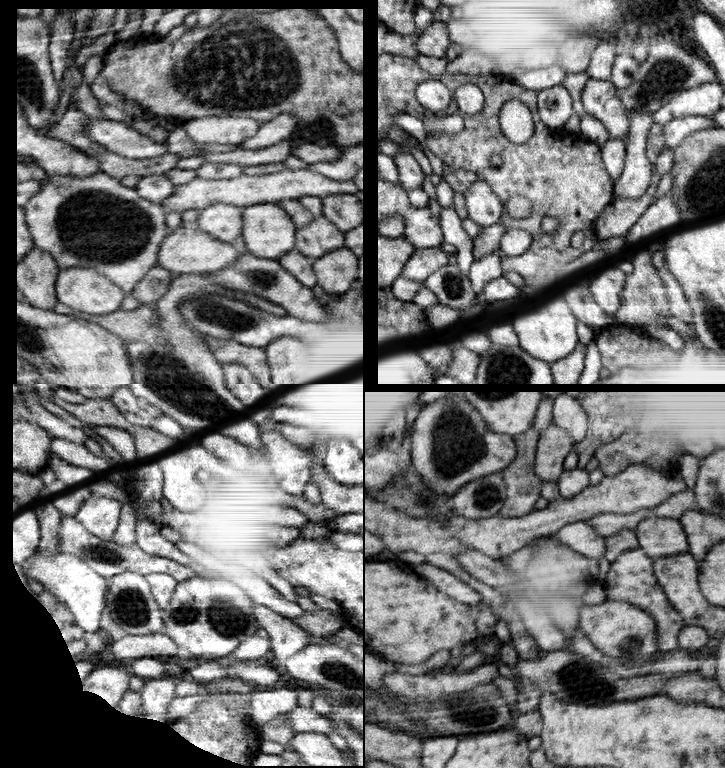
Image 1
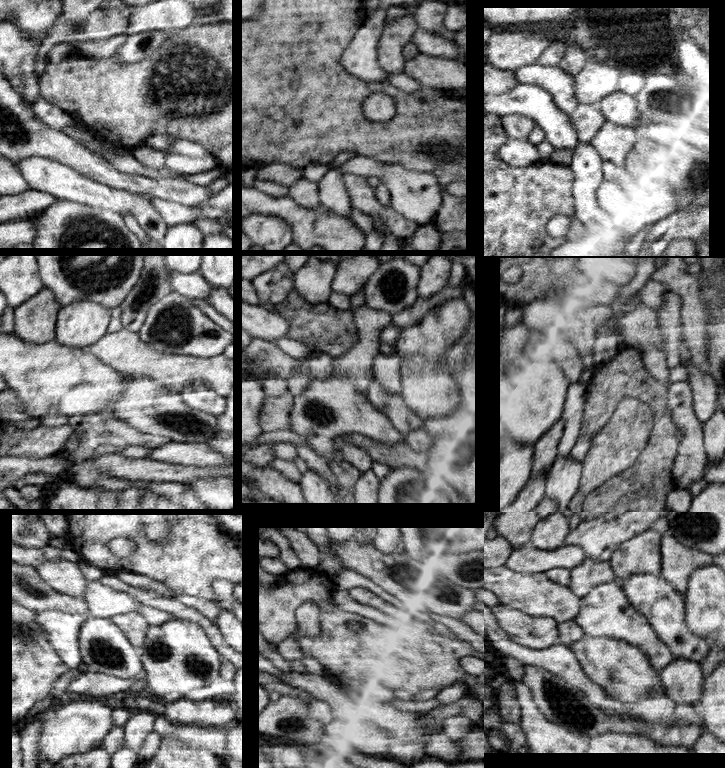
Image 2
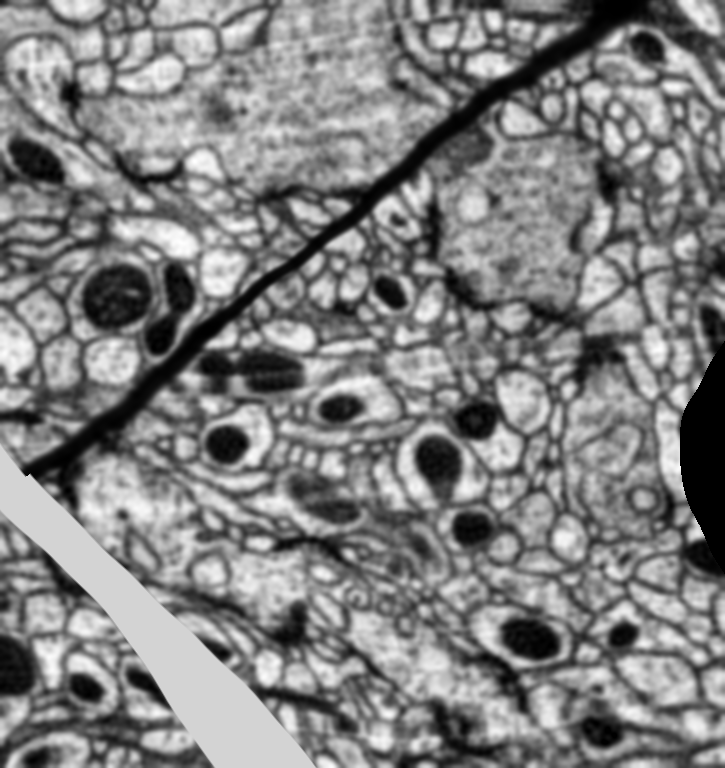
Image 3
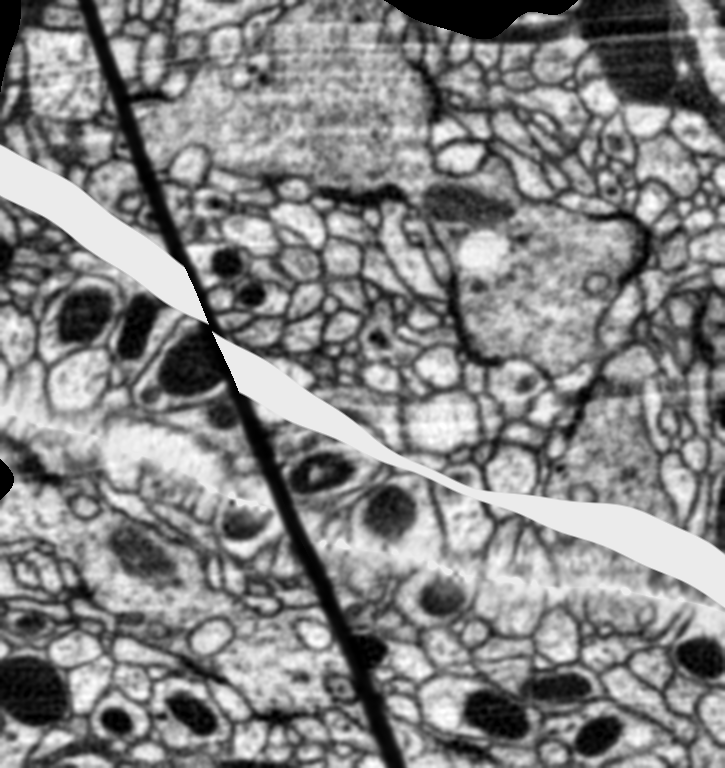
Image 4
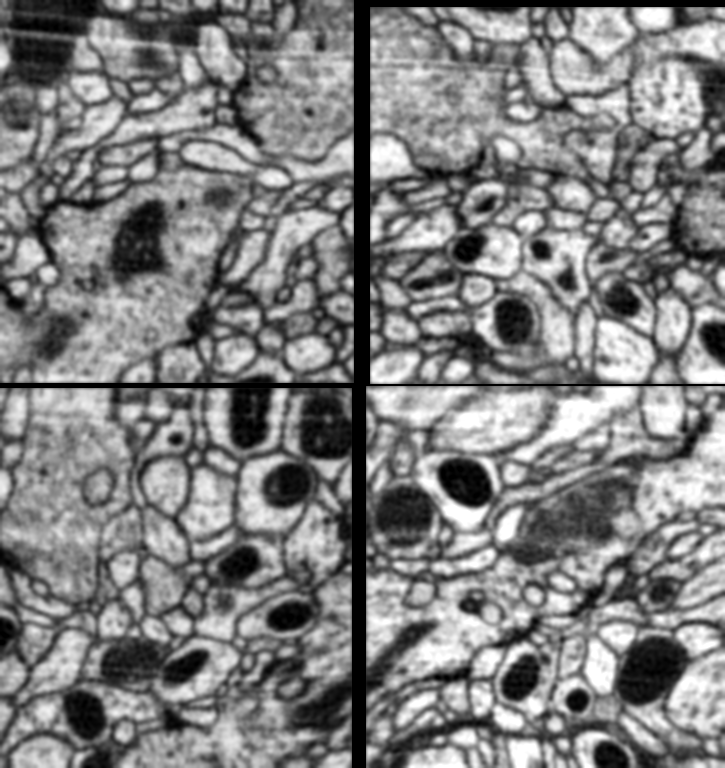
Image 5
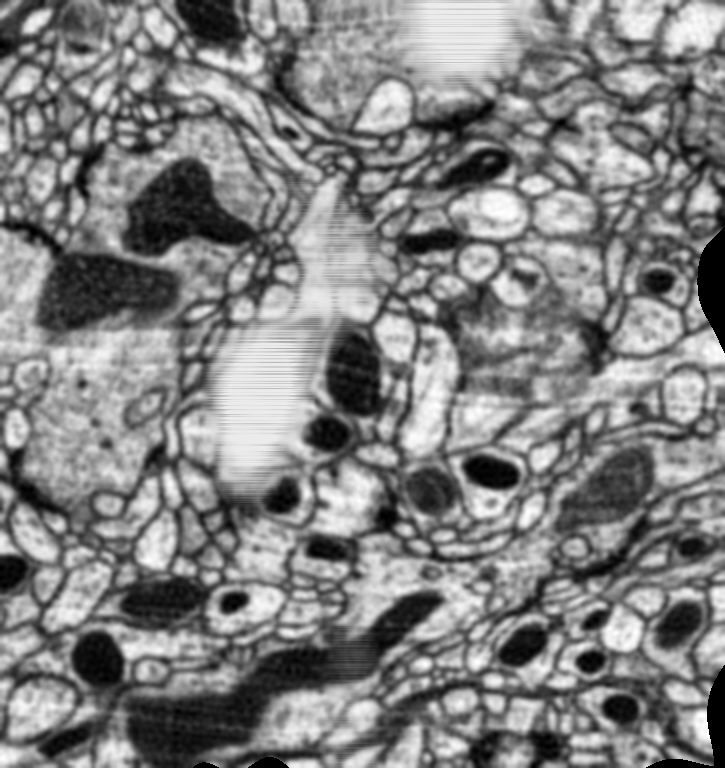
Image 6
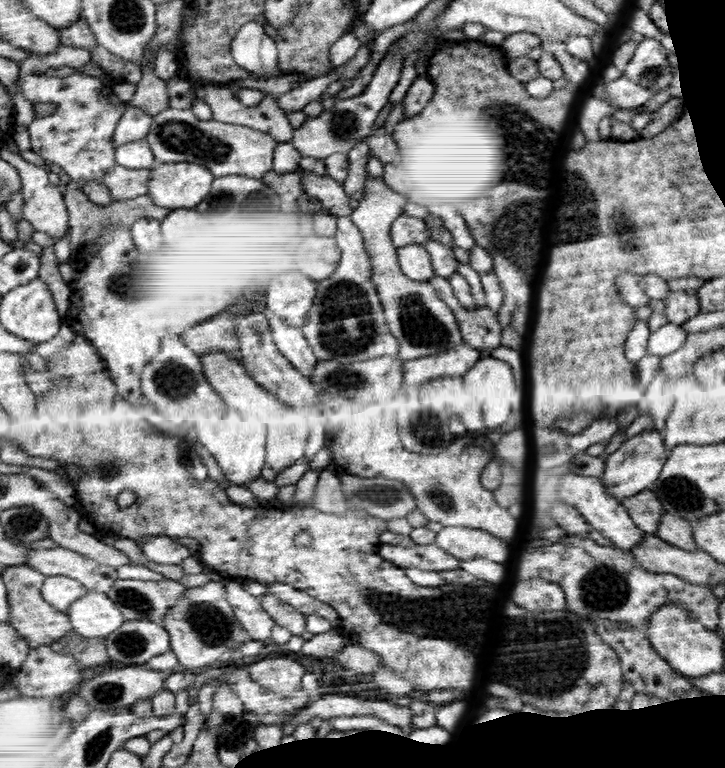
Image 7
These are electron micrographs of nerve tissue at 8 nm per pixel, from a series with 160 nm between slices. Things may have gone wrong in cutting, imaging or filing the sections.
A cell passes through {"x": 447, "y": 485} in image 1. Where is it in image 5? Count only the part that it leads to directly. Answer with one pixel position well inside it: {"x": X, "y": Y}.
{"x": 272, "y": 494}

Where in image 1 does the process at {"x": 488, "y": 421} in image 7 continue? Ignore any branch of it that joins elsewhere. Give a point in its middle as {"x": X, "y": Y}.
{"x": 543, "y": 320}

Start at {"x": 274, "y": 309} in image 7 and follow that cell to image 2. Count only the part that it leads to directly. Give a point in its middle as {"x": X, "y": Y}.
{"x": 262, "y": 325}

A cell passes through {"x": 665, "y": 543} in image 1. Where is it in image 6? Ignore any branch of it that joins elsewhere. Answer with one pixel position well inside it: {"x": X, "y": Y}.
{"x": 46, "y": 580}

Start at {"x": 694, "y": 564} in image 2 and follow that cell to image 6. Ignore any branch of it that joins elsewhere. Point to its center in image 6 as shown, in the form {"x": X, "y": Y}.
{"x": 23, "y": 608}

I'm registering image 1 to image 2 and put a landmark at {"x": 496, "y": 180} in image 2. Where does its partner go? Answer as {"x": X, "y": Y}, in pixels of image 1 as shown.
{"x": 539, "y": 162}

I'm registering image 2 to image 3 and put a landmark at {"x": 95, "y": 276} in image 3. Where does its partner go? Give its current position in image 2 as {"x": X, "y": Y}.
{"x": 72, "y": 239}

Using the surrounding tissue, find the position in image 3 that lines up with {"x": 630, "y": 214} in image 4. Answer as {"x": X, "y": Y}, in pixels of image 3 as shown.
{"x": 609, "y": 141}

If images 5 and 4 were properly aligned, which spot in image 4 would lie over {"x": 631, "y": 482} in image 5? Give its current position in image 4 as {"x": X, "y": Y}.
{"x": 90, "y": 517}

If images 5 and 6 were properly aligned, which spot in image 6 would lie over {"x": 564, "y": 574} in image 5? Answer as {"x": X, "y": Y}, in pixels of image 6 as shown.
{"x": 588, "y": 542}

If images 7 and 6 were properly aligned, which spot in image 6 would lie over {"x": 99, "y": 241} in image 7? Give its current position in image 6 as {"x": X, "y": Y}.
{"x": 573, "y": 267}

